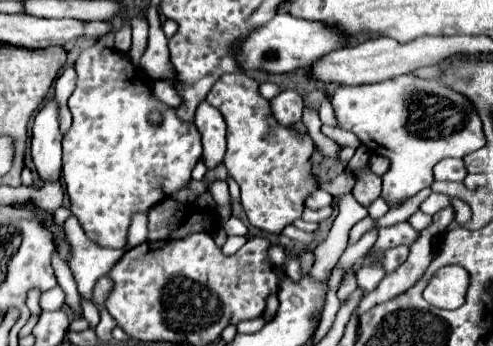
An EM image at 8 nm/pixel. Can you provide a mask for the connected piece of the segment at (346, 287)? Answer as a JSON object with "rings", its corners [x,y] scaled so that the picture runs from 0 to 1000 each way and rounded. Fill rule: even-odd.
{"rings":[[[702,792],[684,841],[684,858],[690,873],[698,873],[724,835],[724,829],[722,798],[718,792]]]}

